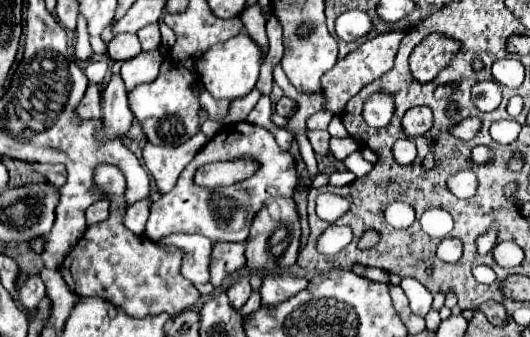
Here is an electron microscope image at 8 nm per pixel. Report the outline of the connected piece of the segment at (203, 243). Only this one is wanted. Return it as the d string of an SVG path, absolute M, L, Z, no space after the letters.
M168 234L156 242L158 246L178 246L182 250L182 276L192 284L208 282L212 242L202 234Z

